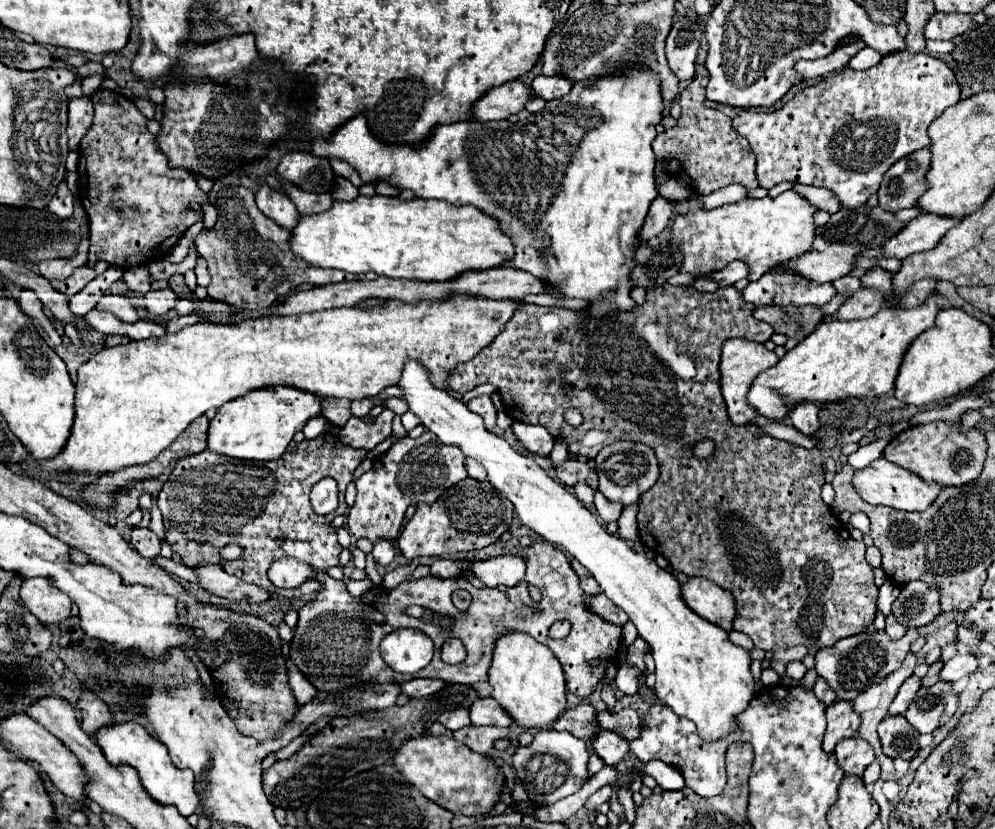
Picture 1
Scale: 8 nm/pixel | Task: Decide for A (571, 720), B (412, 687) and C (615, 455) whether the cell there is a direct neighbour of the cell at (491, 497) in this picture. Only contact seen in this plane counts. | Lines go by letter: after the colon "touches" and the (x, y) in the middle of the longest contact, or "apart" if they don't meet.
A: apart
B: apart
C: apart

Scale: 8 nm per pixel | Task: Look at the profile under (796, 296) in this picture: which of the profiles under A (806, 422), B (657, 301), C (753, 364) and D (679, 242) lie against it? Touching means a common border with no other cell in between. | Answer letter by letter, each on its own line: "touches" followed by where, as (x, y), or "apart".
A: apart
B: touches (747, 300)
C: apart
D: touches (763, 274)

